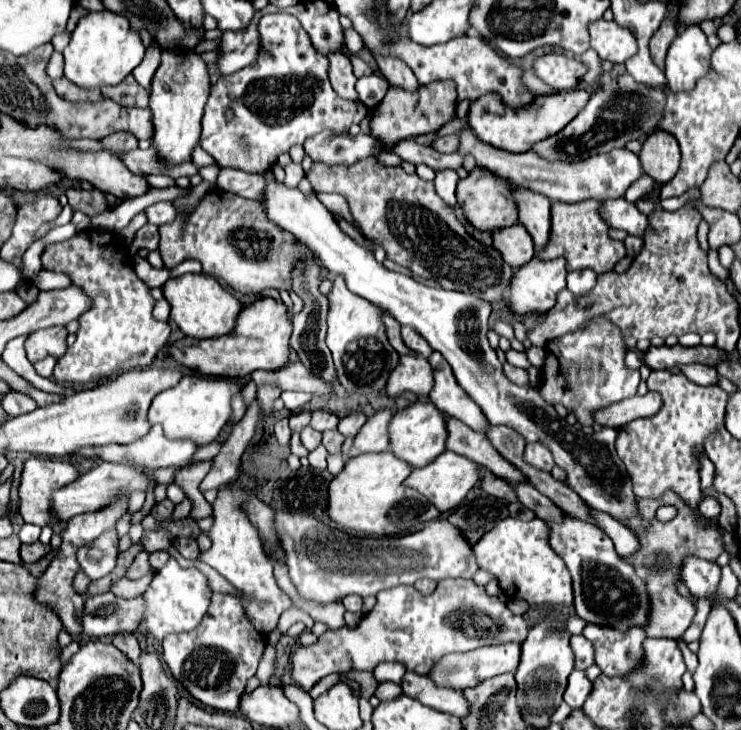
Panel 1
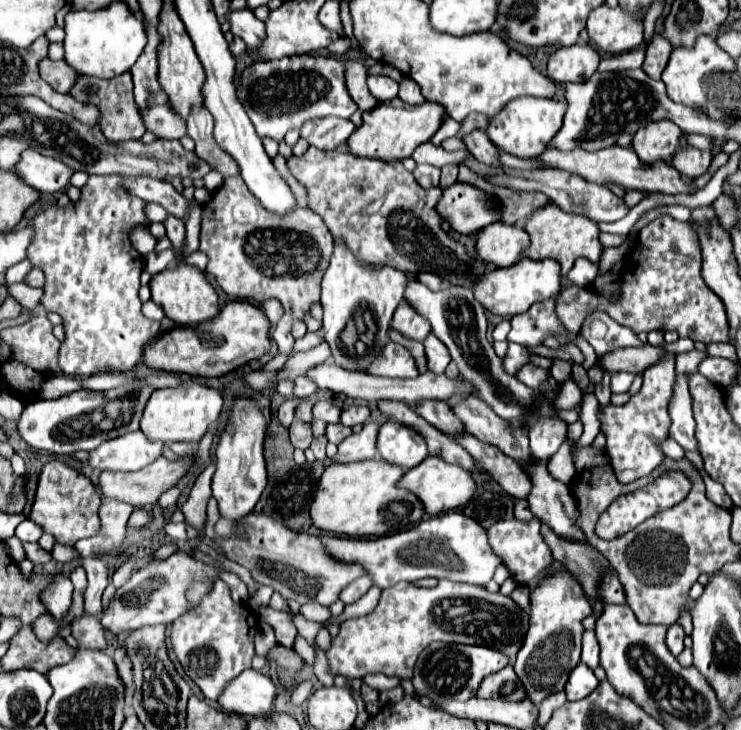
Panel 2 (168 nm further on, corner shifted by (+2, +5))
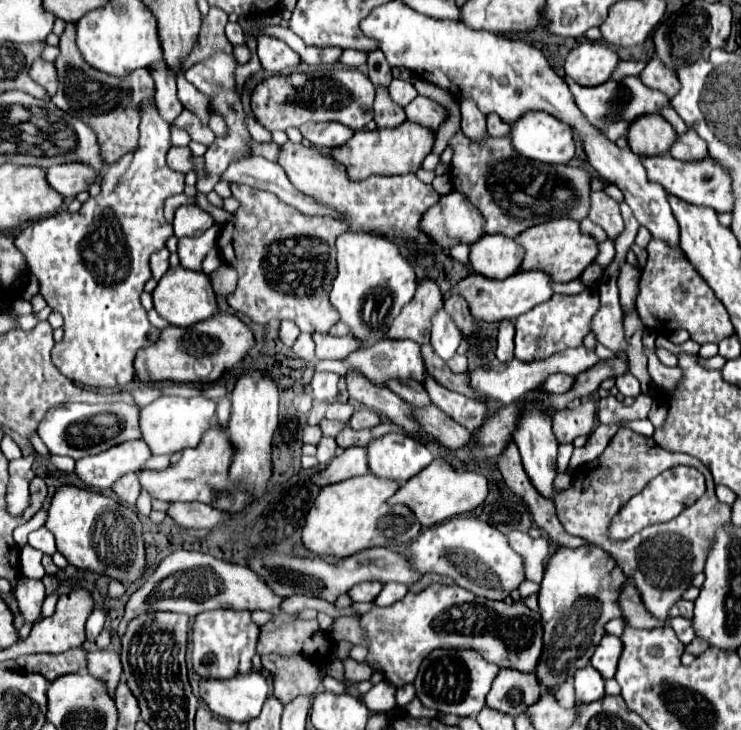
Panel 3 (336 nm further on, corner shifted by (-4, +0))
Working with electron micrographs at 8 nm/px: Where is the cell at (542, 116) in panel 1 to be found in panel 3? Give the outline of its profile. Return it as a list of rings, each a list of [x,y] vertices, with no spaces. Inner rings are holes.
[[[529,111],[521,115],[513,125],[511,125],[511,143],[513,149],[529,159],[541,161],[541,163],[569,163],[575,155],[575,143],[573,143],[573,133],[567,123],[559,121],[551,113],[543,111]]]

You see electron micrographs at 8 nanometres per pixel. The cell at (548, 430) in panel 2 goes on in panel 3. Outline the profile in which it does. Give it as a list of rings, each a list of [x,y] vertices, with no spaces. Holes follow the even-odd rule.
[[[583,401],[577,409],[563,409],[563,413],[555,413],[553,415],[553,435],[557,439],[557,443],[573,443],[575,437],[579,435],[589,435],[595,423],[595,403],[593,401]]]

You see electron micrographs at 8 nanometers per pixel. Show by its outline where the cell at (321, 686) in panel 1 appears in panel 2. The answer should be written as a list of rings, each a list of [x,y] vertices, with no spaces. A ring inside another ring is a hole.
[[[309,681],[301,682],[295,690],[293,690],[293,694],[291,694],[291,704],[295,704],[295,706],[301,706],[305,700],[307,700],[307,696],[309,696],[309,689],[312,689],[312,683]]]

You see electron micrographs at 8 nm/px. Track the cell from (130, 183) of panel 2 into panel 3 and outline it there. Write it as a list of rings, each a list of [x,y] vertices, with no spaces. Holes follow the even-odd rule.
[[[181,205],[175,211],[175,235],[177,237],[195,237],[209,229],[213,225],[213,219],[209,213],[201,211],[197,205]]]

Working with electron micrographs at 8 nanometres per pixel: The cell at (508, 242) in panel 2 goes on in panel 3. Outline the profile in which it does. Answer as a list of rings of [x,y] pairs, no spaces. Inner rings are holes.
[[[483,235],[471,245],[469,263],[475,273],[485,277],[511,277],[519,271],[523,261],[523,247],[505,235]]]

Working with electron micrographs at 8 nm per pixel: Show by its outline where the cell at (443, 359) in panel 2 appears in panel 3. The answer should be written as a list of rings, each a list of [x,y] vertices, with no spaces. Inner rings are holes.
[[[439,309],[439,313],[433,317],[433,329],[431,329],[433,351],[447,363],[455,355],[459,341],[461,341],[459,329],[455,329],[455,325],[451,325],[451,317],[447,317],[447,313]]]

